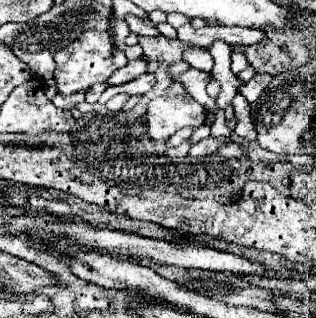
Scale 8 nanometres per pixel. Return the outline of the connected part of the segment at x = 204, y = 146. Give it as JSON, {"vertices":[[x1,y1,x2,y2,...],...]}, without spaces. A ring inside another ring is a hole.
{"vertices":[[207,137,207,139,203,139,203,141,199,141,197,145,193,145,191,149,189,149,189,155,191,157,203,157,203,155,211,155,211,153,215,153,217,149,221,149,223,145,227,145,229,143,229,139,215,139,215,137]]}

